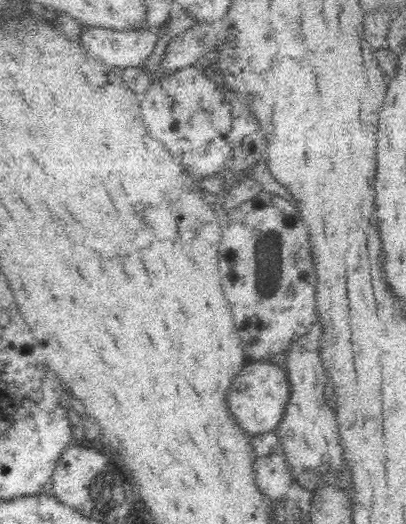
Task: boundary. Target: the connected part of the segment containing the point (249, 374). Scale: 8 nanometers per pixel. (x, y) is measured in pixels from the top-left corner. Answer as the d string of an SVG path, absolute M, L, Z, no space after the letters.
M276 359L264 362L251 362L245 365L240 375L234 377L228 389L228 409L234 415L236 423L248 433L266 433L276 429L283 418L292 390L284 365Z

